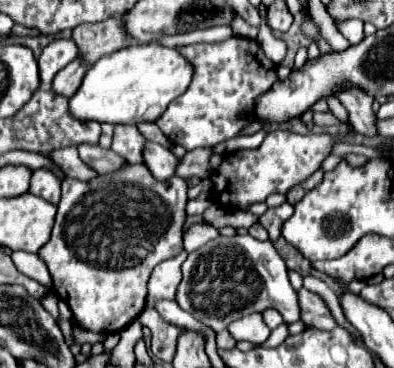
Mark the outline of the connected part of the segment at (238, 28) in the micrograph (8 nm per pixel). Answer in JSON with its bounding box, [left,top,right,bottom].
[231,16,259,36]

